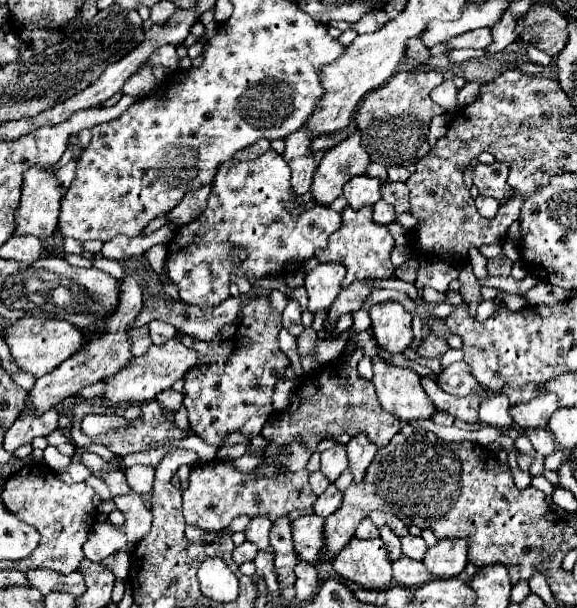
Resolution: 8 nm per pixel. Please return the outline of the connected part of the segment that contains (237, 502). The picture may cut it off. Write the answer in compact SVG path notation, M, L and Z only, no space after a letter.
M211 461L207 465L195 465L189 475L189 485L183 491L183 517L187 525L195 525L203 531L221 531L231 525L235 517L247 515L253 517L269 517L275 523L281 515L287 515L295 509L311 509L317 495L309 487L309 473L301 469L297 473L281 471L271 479L255 477L255 473L239 473L231 463Z

